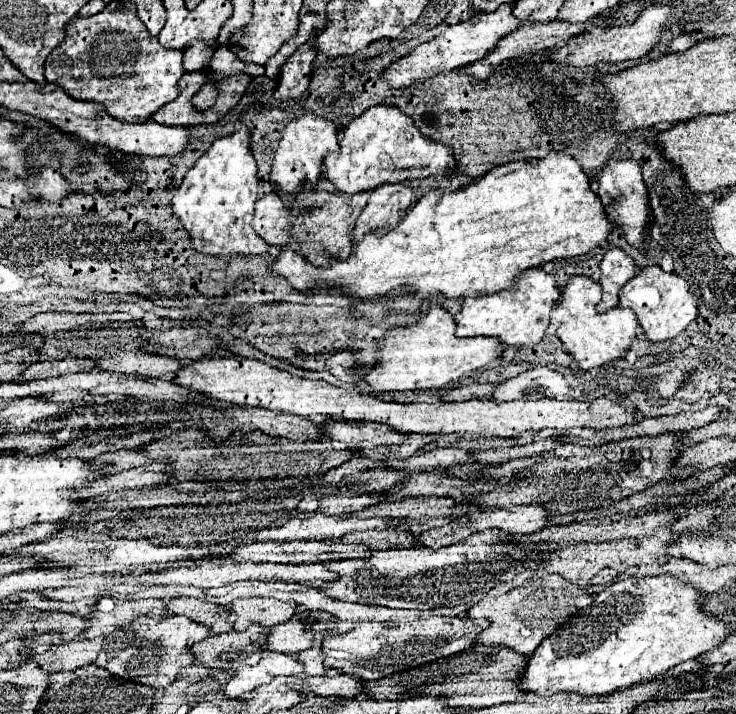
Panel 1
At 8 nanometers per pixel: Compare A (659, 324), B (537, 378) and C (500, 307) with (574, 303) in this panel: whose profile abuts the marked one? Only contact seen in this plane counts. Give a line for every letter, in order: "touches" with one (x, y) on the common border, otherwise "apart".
A: touches (635, 316)
B: apart
C: touches (553, 307)

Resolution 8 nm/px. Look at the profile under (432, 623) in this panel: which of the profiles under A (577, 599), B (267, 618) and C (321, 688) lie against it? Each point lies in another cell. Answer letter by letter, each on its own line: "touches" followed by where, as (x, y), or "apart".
A: touches (478, 618)
B: apart
C: touches (349, 675)

